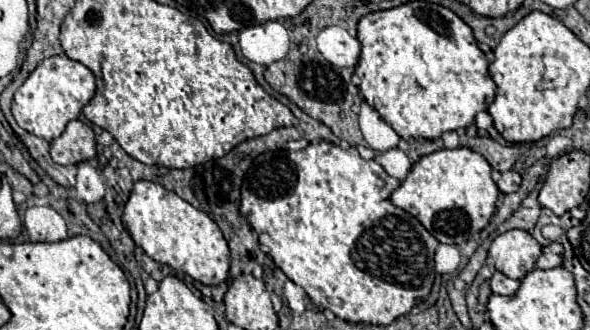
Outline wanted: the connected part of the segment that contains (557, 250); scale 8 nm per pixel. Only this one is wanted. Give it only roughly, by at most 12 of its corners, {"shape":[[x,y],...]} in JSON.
{"shape":[[553,242],[537,260],[541,270],[557,268],[563,260],[563,246]]}

